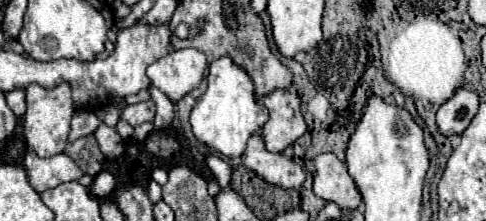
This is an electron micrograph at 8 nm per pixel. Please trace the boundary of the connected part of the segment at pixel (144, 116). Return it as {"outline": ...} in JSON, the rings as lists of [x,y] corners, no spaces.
{"outline":[[[145,100],[133,106],[127,106],[123,110],[123,118],[131,124],[131,126],[139,126],[143,122],[149,122],[155,118],[155,102],[153,100]]]}

